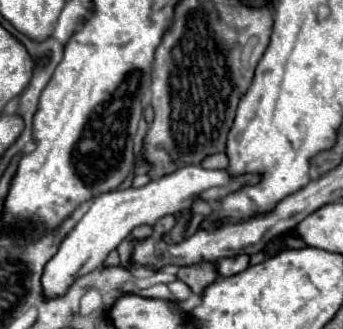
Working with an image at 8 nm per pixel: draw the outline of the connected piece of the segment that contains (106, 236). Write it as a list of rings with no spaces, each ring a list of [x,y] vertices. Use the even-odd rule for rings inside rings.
[[[190,164],[184,166],[168,176],[162,176],[156,182],[150,182],[142,188],[126,188],[126,190],[114,190],[108,194],[100,194],[88,212],[80,218],[80,222],[66,234],[62,240],[58,252],[48,260],[44,274],[42,274],[42,294],[44,300],[64,296],[68,288],[78,280],[80,276],[96,270],[102,266],[106,256],[118,248],[118,244],[130,236],[130,232],[136,226],[150,224],[154,226],[156,220],[160,220],[166,214],[178,214],[182,210],[188,210],[196,198],[202,200],[220,200],[226,194],[238,190],[244,184],[254,184],[260,178],[254,178],[252,174],[244,174],[238,178],[230,178],[224,170],[206,170],[202,166]]]

